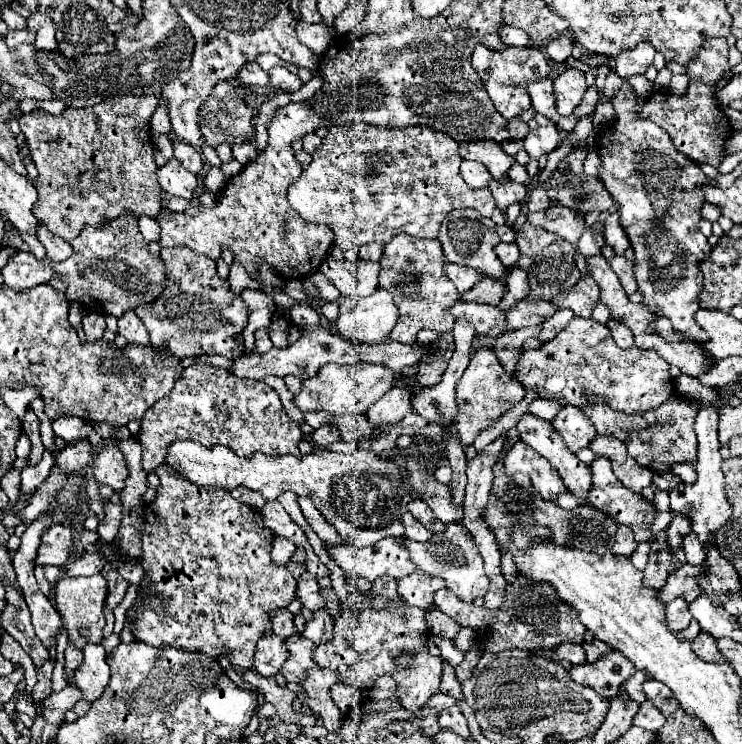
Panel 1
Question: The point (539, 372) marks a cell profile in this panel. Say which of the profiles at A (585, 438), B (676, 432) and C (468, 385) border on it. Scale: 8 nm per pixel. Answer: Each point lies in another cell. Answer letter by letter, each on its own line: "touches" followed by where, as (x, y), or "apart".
A: touches (571, 405)
B: touches (625, 412)
C: touches (520, 383)

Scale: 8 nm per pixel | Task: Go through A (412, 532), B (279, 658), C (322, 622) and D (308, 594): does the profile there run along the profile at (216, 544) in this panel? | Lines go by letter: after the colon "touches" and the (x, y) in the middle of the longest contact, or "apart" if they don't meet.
A: apart
B: touches (256, 645)
C: apart
D: touches (296, 588)

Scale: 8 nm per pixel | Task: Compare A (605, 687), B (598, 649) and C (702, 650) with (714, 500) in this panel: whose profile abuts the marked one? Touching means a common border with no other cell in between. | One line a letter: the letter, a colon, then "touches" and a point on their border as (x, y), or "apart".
A: apart
B: apart
C: apart

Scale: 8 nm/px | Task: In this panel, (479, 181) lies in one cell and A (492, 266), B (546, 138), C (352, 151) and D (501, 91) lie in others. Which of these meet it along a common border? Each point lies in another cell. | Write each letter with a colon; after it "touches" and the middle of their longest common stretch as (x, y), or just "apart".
A: apart
B: apart
C: touches (465, 180)
D: apart

